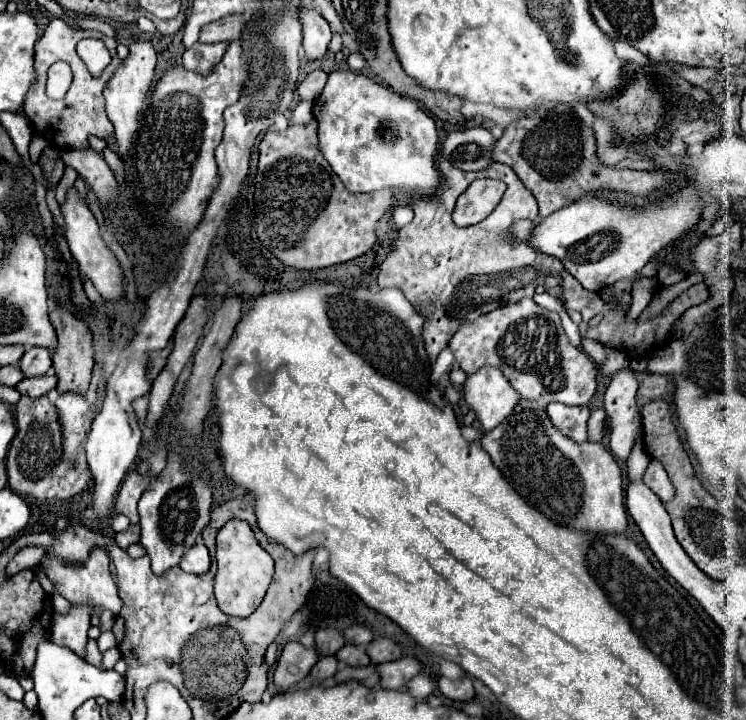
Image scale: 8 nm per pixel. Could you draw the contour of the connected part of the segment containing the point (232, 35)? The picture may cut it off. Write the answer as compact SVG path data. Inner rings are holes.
M225 16L225 18L217 20L217 22L205 24L201 28L199 42L211 44L211 42L231 42L231 40L237 40L241 36L241 26L243 26L241 16Z

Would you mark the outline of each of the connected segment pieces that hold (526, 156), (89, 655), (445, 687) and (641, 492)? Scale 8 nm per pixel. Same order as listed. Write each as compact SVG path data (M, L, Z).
M545 108L545 116L539 116L535 112L531 116L523 116L521 120L513 122L495 142L491 158L515 170L525 188L533 192L539 204L541 218L573 204L585 194L593 194L599 190L615 190L615 192L647 196L669 182L667 174L661 170L641 172L641 170L611 168L601 164L601 160L597 158L595 134L591 126L587 126L575 114L565 112L561 108Z
M89 639L87 642L85 661L104 670L102 666L102 654L99 652L97 642L94 639Z
M469 676L457 678L457 680L449 680L449 678L439 678L439 690L443 696L451 698L451 700L473 700L475 692L473 692L473 682Z
M639 430L639 434L635 438L635 446L633 446L633 450L631 450L629 458L627 458L627 476L629 476L629 486L627 486L627 494L625 494L627 514L635 520L635 524L643 532L649 548L657 556L659 564L703 606L703 610L709 616L717 614L717 610L721 610L721 582L715 582L707 574L703 574L693 564L693 560L685 554L685 550L679 546L679 542L675 540L675 534L673 534L673 528L671 528L671 522L669 522L669 514L665 512L661 500L643 482L643 474L645 474L645 468L647 468L649 460L651 458L647 456L647 452L643 448L643 438L641 438L641 430Z

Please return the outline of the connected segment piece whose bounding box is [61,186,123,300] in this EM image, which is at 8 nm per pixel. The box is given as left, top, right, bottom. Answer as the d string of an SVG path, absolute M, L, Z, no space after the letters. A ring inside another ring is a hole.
M71 186L67 190L67 198L61 204L61 212L63 212L63 218L65 218L65 238L67 238L67 244L69 244L69 250L71 250L73 258L79 264L79 270L93 282L93 286L97 288L97 292L103 298L111 300L111 298L121 296L123 294L123 274L121 274L119 262L113 256L113 252L105 246L105 242L101 238L101 232L99 232L99 224L97 224L95 216L91 214L91 210L87 208L85 200L79 196L75 186Z

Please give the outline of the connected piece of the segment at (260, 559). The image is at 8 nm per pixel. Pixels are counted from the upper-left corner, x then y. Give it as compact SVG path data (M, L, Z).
M229 520L217 534L217 574L215 574L215 600L221 612L235 616L235 618L247 618L251 616L273 578L273 558L257 544L251 528L243 520Z

